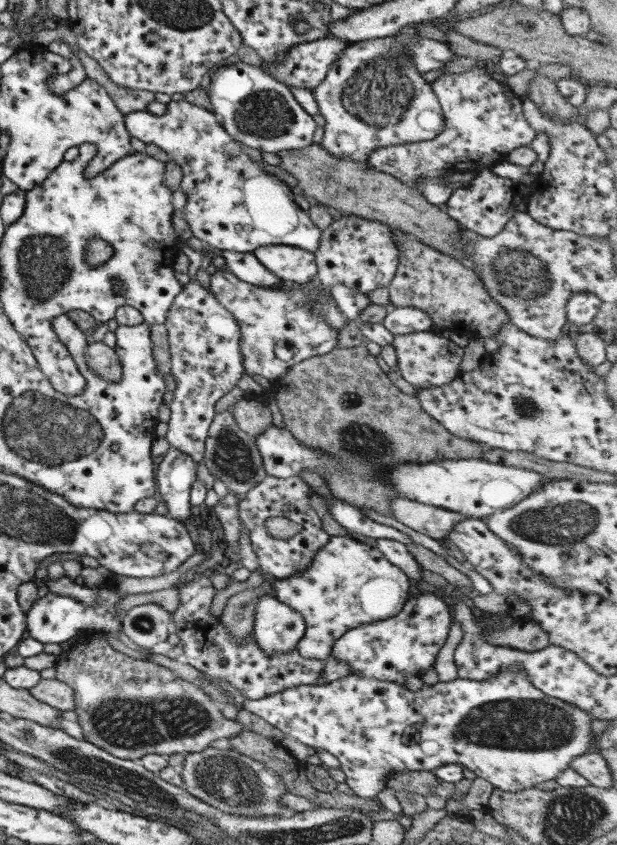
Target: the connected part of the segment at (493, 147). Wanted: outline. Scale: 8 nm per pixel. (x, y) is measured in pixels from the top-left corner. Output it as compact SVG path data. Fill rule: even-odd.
M473 68L469 72L464 72L462 74L444 74L435 82L430 84L430 88L434 90L434 94L438 97L438 102L441 106L441 110L443 111L444 116L444 130L439 133L438 136L435 136L432 140L423 140L422 142L414 142L411 144L404 145L396 145L396 146L381 146L376 150L373 150L369 154L369 161L371 162L371 166L375 170L379 170L380 172L385 172L386 174L390 174L394 176L396 179L402 181L402 183L406 184L408 187L412 187L414 185L414 181L418 179L418 177L428 177L428 179L436 179L436 177L440 177L440 174L451 174L456 177L467 176L469 171L472 171L472 174L475 172L482 171L483 169L490 168L493 165L496 165L498 162L504 161L507 157L507 154L510 154L512 150L516 150L520 148L520 146L531 146L532 140L536 138L537 132L530 128L530 124L526 122L526 118L524 118L524 114L522 112L522 98L518 97L516 94L512 93L512 90L507 87L505 84L501 84L496 80L493 80L490 76L490 68L482 69L482 68Z

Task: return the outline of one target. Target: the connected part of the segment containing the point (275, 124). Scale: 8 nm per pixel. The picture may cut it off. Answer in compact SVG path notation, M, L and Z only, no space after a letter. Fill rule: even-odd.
M238 60L235 64L219 65L211 72L212 82L207 96L223 128L240 144L261 152L278 152L310 146L317 128L313 116L306 113L291 90L272 77L268 71Z

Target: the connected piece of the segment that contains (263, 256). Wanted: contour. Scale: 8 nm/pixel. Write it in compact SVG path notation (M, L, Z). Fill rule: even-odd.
M273 244L257 248L253 253L272 274L284 281L301 285L316 281L313 252L287 244Z

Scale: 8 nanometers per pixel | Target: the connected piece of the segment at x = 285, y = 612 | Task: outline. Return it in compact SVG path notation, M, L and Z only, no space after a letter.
M269 595L258 600L254 622L253 636L268 655L292 652L306 630L304 617L299 612Z

